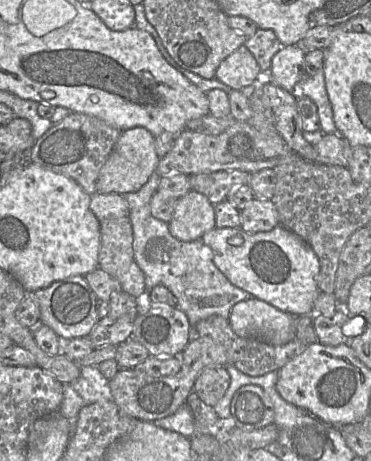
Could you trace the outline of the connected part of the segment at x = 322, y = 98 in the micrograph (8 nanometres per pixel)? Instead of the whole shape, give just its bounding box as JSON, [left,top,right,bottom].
[295,68,338,134]

